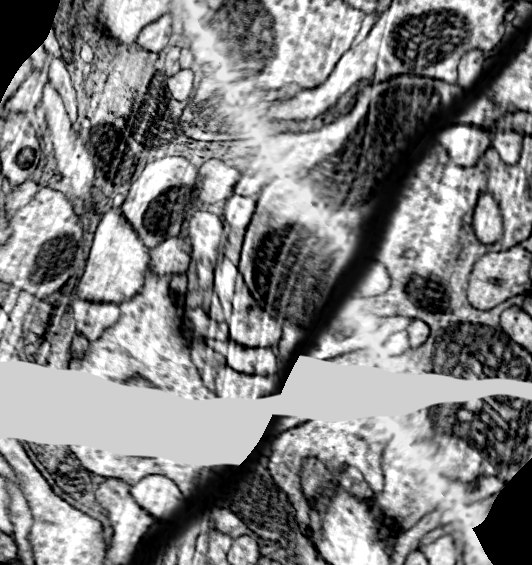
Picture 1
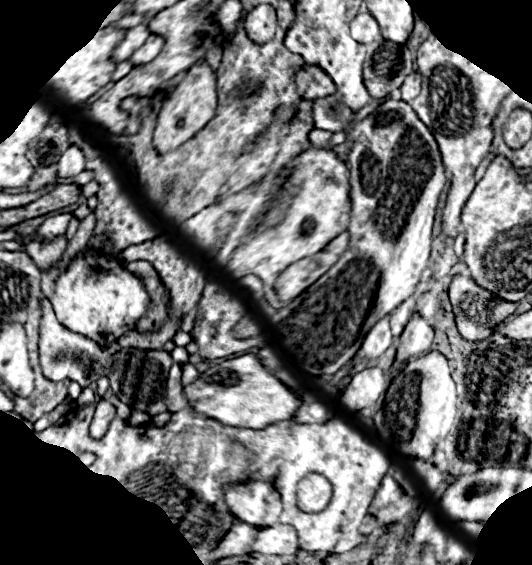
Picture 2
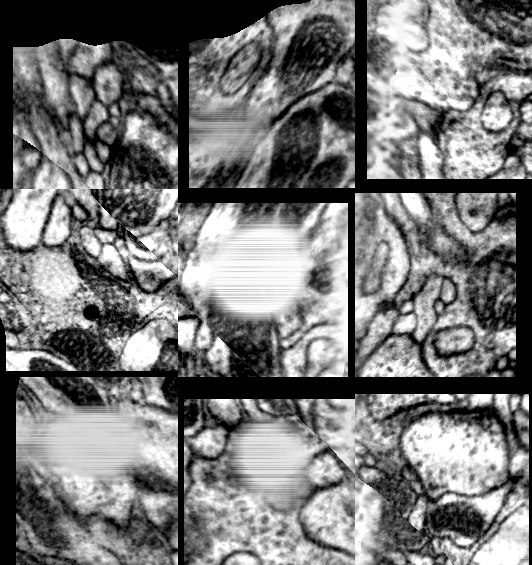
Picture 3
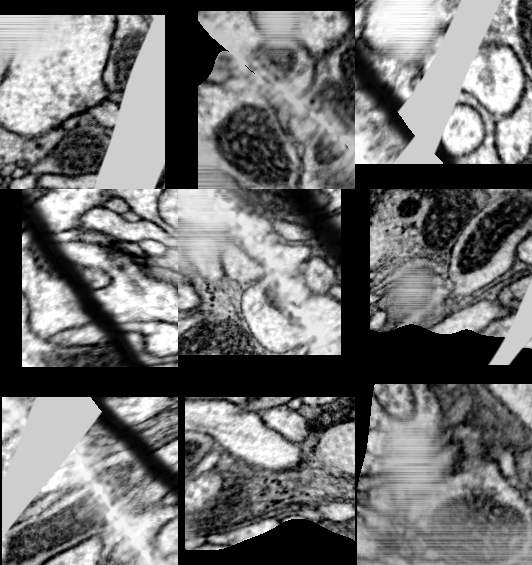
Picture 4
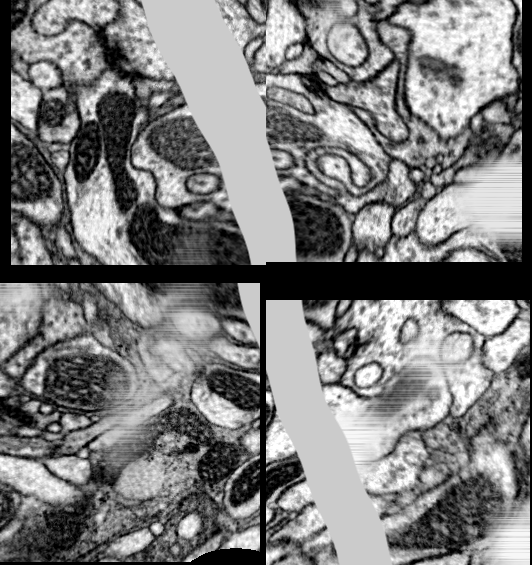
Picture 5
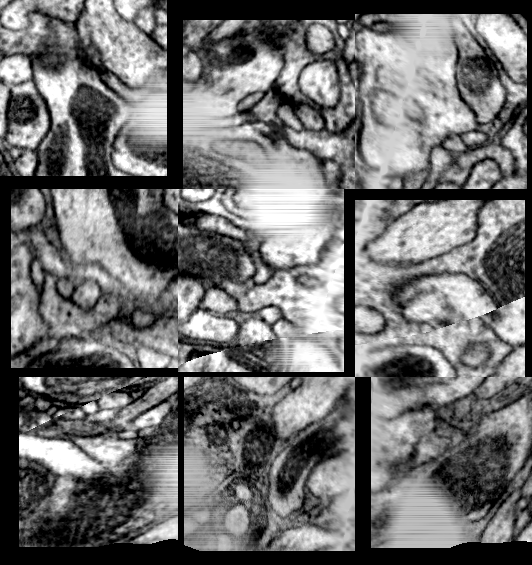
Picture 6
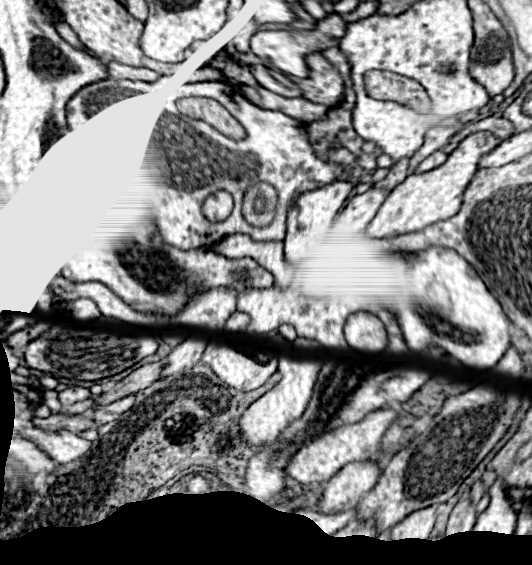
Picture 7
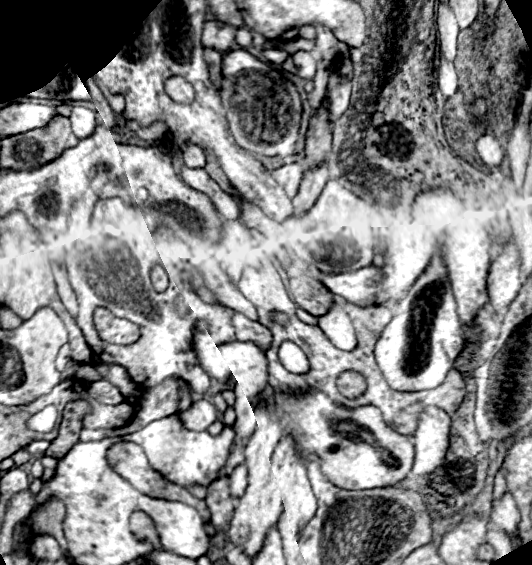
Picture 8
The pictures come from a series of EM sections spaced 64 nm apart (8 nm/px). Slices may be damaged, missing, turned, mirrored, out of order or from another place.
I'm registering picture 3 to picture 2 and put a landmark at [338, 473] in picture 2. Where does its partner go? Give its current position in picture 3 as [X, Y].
[231, 543]

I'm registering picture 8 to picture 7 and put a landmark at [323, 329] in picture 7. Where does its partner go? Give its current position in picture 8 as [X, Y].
[331, 354]

